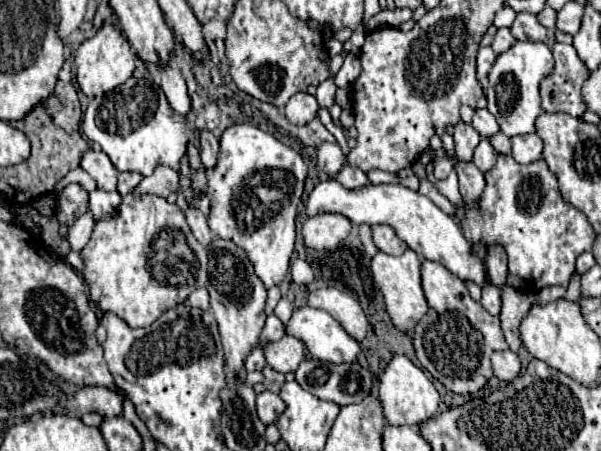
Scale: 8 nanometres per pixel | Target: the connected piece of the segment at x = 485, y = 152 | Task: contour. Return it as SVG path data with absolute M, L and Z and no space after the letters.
M482 138L480 144L474 150L474 160L472 162L480 168L480 172L486 172L486 168L494 166L494 156L496 156L494 148L490 146L490 142L486 138Z

